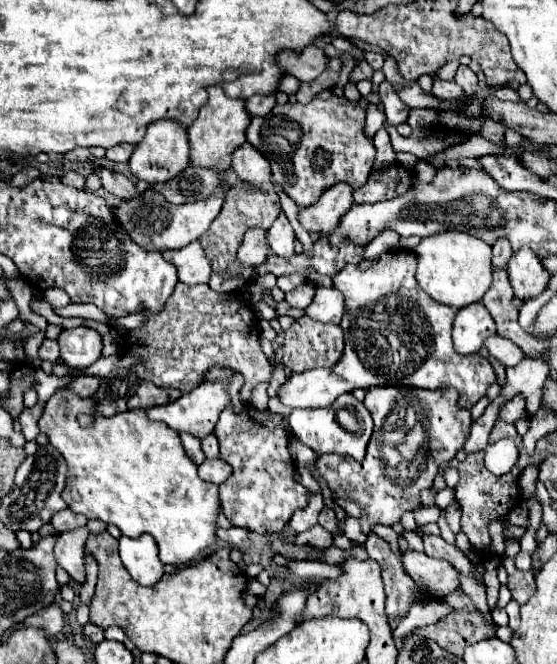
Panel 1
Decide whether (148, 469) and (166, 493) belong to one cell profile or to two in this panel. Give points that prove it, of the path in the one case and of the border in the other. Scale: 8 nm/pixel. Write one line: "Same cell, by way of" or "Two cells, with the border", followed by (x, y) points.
Same cell, by way of (156, 482)

